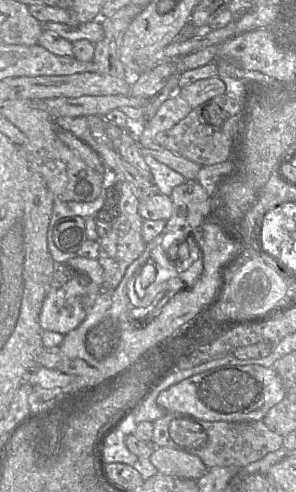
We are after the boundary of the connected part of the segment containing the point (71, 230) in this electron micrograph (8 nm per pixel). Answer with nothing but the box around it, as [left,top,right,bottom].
[52,216,88,253]

